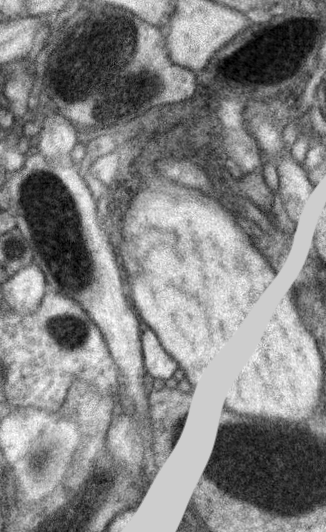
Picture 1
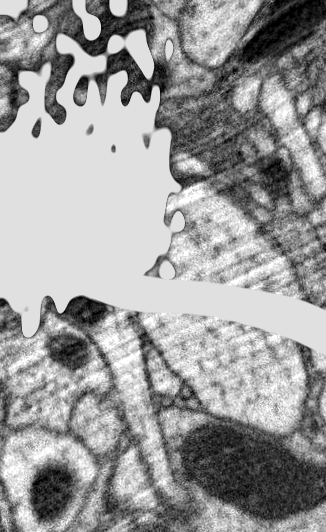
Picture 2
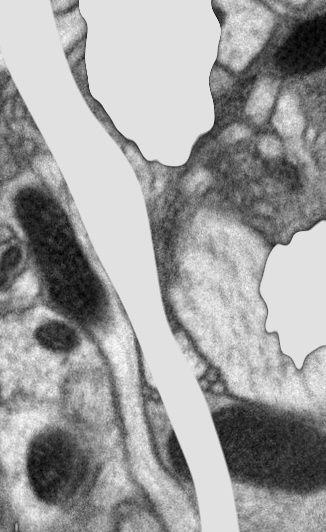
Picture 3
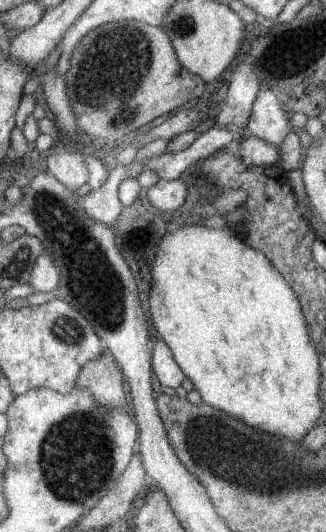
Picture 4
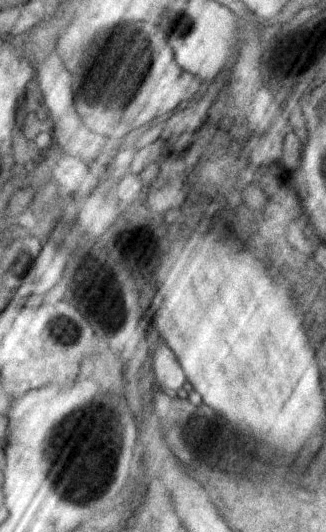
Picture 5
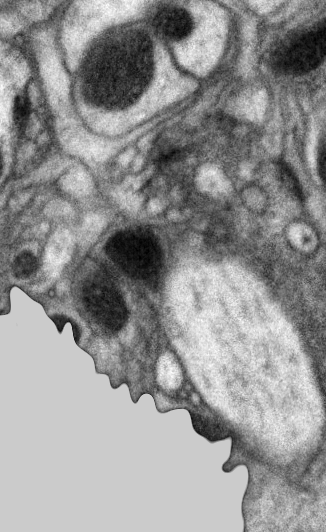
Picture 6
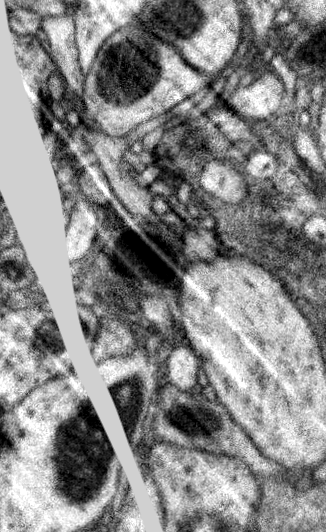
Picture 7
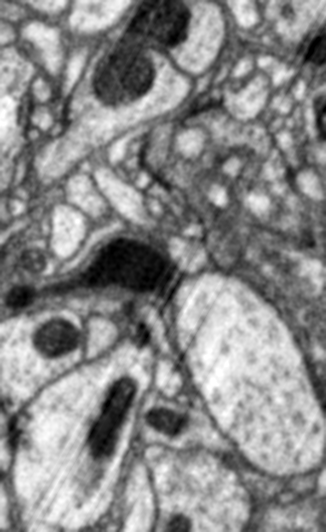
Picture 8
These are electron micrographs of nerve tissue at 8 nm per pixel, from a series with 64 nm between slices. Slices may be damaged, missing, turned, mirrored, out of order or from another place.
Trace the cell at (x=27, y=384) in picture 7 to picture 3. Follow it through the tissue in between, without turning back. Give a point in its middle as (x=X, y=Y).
(x=29, y=353)

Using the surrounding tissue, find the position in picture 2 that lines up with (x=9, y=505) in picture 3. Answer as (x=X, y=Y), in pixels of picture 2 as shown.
(x=11, y=530)

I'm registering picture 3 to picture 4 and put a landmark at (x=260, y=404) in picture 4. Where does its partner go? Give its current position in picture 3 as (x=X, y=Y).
(x=284, y=396)

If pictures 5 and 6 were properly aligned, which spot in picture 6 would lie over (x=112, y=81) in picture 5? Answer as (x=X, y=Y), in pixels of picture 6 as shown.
(x=112, y=81)

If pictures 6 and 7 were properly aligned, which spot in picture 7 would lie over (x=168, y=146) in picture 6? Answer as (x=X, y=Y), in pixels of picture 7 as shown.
(x=175, y=143)

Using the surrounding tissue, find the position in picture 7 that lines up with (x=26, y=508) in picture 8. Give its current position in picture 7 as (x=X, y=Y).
(x=12, y=513)

